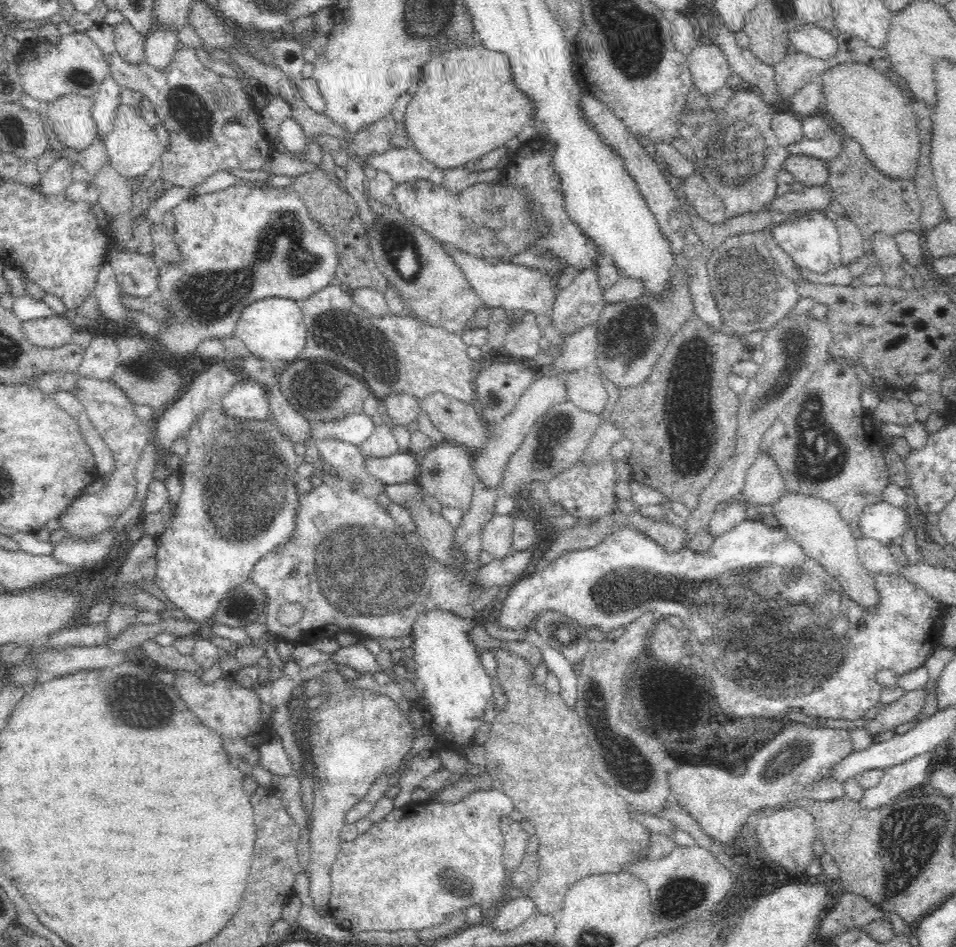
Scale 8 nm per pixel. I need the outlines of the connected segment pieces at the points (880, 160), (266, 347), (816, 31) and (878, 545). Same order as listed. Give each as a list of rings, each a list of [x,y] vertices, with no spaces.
[[[848,62],[830,67],[818,80],[825,98],[823,107],[832,114],[835,126],[843,136],[856,140],[871,164],[887,178],[914,181],[920,162],[920,132],[912,113],[912,104],[886,73],[861,62]]]
[[[264,298],[248,304],[235,328],[233,336],[238,337],[252,355],[258,359],[273,362],[292,363],[299,359],[307,342],[307,328],[300,305],[294,300],[284,298]]]
[[[800,24],[788,32],[790,44],[799,52],[814,58],[828,60],[838,52],[838,43],[830,31],[818,28],[815,24]]]
[[[873,538],[856,539],[857,553],[860,562],[871,572],[877,574],[899,574],[900,566],[892,557],[889,547],[884,546],[881,542]]]

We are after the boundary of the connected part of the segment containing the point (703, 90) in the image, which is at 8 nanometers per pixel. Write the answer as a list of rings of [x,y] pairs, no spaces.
[[[699,38],[699,42],[687,56],[688,68],[694,86],[700,94],[712,98],[717,91],[726,86],[731,68],[728,59],[718,46],[704,38]]]

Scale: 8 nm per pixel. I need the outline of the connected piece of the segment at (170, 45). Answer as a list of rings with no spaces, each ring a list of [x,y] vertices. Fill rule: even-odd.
[[[158,27],[145,39],[145,60],[152,68],[166,68],[175,52],[181,47],[178,43],[176,29]]]

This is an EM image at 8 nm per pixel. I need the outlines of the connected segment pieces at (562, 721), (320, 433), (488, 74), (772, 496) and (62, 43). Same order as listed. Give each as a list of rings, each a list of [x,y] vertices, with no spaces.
[[[503,650],[492,653],[497,656],[498,662],[496,678],[508,702],[496,714],[490,724],[488,740],[482,745],[488,764],[486,772],[492,775],[494,788],[506,793],[514,803],[514,808],[535,826],[535,836],[540,839],[540,846],[535,853],[540,868],[537,872],[538,880],[527,890],[528,897],[540,913],[559,916],[566,892],[578,880],[596,874],[617,874],[622,872],[622,866],[638,864],[646,859],[652,832],[642,823],[631,819],[628,814],[630,804],[597,777],[591,764],[593,752],[577,712],[568,708],[560,695],[550,693],[545,685],[534,685],[534,666],[526,659]]]
[[[364,412],[349,415],[336,421],[326,421],[320,426],[312,422],[310,442],[315,443],[318,440],[324,440],[324,438],[335,437],[359,446],[370,435],[374,434],[375,428],[372,419]]]
[[[479,42],[469,49],[462,46],[432,55],[423,66],[418,83],[405,112],[405,129],[420,156],[442,171],[465,167],[469,162],[480,160],[484,154],[518,136],[524,126],[532,124],[533,102],[516,88],[507,55],[488,50]]]
[[[759,452],[747,472],[743,494],[752,506],[774,505],[787,492],[784,477],[776,461],[767,452]]]
[[[85,32],[62,35],[55,45],[42,42],[36,44],[26,58],[17,61],[17,69],[25,94],[47,104],[60,96],[93,97],[104,78],[111,74],[106,55]]]

